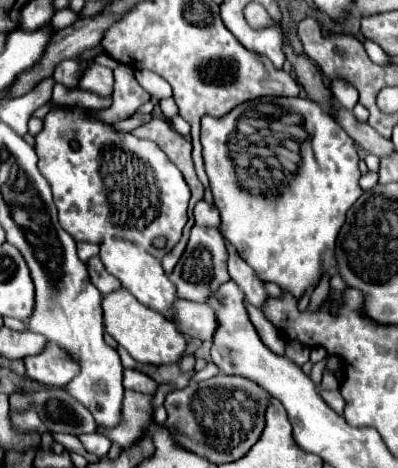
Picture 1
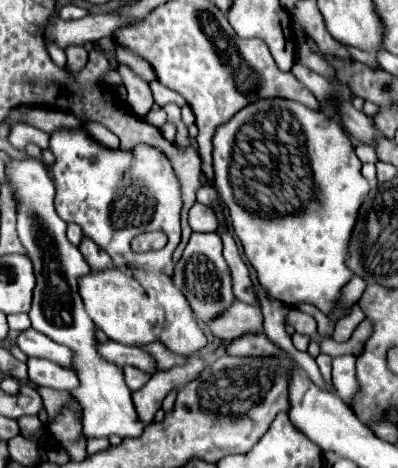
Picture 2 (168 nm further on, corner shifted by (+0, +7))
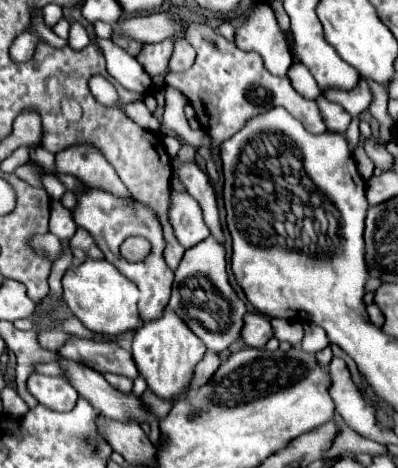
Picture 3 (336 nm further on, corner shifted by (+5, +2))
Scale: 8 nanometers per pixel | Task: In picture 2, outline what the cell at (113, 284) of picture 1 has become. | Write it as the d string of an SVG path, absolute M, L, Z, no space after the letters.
M83 236L81 244L79 244L79 250L81 250L81 254L85 256L87 264L91 266L91 270L105 270L105 268L113 268L111 256L109 256L101 246L97 246L93 240L89 240L87 236Z

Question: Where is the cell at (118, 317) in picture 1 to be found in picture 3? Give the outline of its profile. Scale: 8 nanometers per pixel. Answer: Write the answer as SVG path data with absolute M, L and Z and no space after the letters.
M86 261L78 267L68 269L62 277L62 289L66 305L90 331L104 335L122 335L126 331L136 331L140 325L140 313L136 305L138 289L108 261Z

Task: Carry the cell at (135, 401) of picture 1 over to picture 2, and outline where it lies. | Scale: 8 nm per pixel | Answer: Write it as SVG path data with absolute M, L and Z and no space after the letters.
M189 356L183 366L173 366L171 370L155 372L151 376L151 380L133 394L135 410L141 418L141 422L149 424L153 420L155 412L161 408L161 402L165 400L165 396L171 390L183 388L185 384L189 384L189 380L197 378L203 368L205 368L205 360L201 360L197 356Z

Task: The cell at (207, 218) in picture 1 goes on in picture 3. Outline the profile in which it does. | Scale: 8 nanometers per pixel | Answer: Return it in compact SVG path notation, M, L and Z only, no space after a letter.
M172 191L172 213L170 213L172 227L176 231L176 239L190 249L192 245L204 241L210 233L204 225L200 205L188 195Z

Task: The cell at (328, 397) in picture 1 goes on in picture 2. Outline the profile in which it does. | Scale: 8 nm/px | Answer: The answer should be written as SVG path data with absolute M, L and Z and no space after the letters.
M319 354L319 356L315 358L315 362L317 362L317 366L319 366L323 378L331 384L331 356L327 356L327 354Z

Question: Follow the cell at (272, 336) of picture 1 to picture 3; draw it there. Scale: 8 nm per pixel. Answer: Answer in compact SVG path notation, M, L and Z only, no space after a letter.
M174 159L174 169L176 169L180 181L186 185L188 193L200 203L204 221L206 221L212 237L224 245L224 233L220 227L218 207L216 207L216 193L214 193L214 187L210 185L208 175L196 163L178 163L176 159Z

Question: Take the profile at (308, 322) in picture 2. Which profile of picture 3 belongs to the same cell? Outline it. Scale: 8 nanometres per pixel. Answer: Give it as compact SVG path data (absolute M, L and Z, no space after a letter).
M272 318L270 323L272 323L272 329L274 329L274 337L278 341L288 341L294 347L300 345L300 341L304 337L304 327L300 321Z

